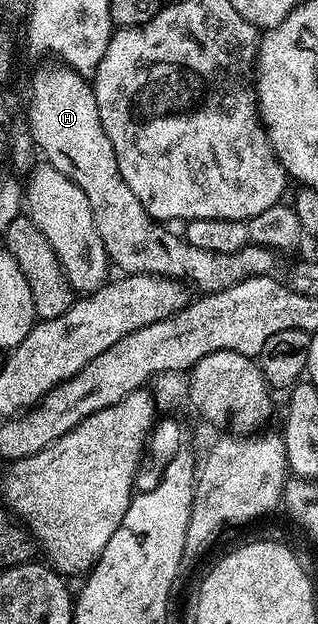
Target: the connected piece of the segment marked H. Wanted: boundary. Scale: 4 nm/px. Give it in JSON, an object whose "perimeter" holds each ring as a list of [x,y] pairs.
{"perimeter":[[[65,65],[42,67],[34,75],[34,89],[26,107],[28,134],[40,155],[52,169],[64,173],[80,185],[88,205],[92,205],[92,218],[96,220],[96,233],[104,241],[106,258],[128,275],[166,275],[195,283],[199,292],[224,291],[253,275],[268,275],[275,269],[275,252],[266,245],[245,247],[234,255],[201,251],[190,246],[181,234],[173,235],[169,226],[153,219],[140,205],[136,193],[120,177],[116,149],[104,133],[100,109],[96,109],[96,93],[91,80]]]}

